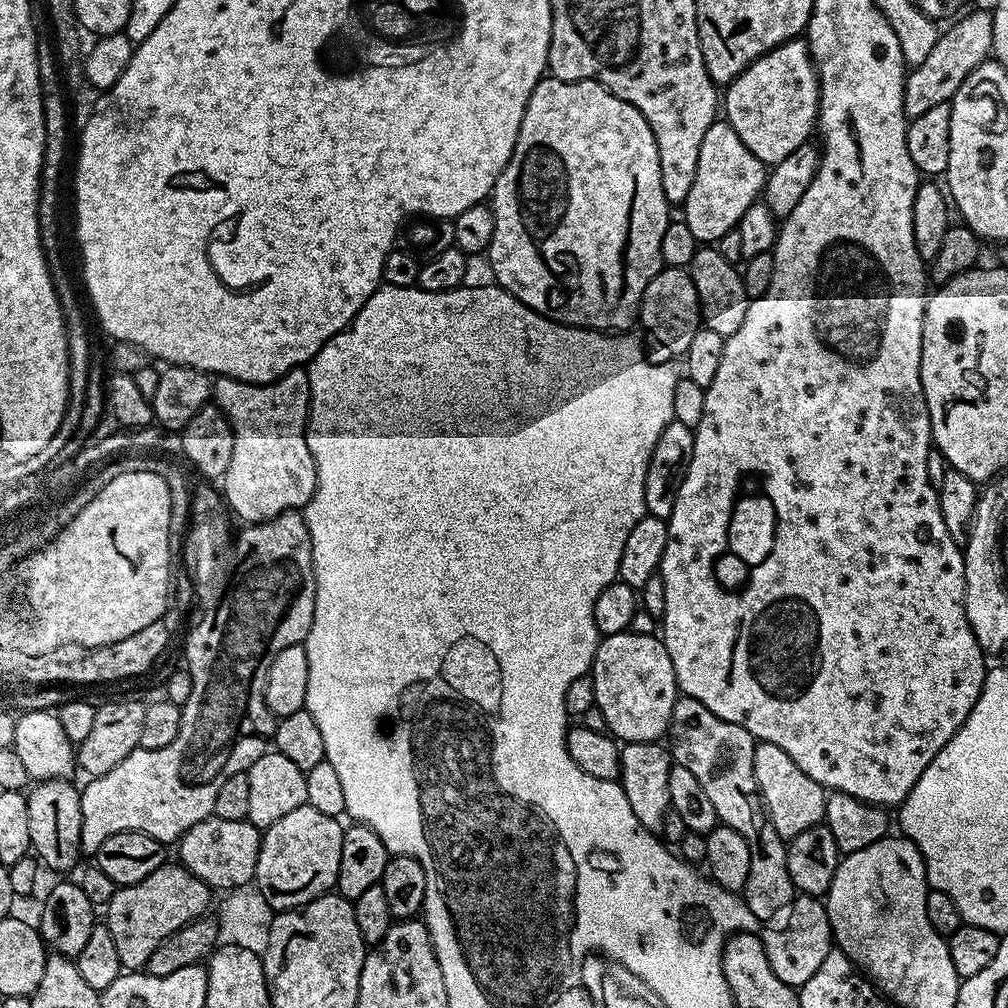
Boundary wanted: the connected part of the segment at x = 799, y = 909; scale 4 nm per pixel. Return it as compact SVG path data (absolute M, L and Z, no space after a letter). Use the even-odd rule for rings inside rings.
M799 895L783 912L775 912L763 927L760 937L770 958L774 974L782 982L799 988L810 980L811 975L822 966L822 961L832 950L834 937L829 926L828 910L817 897Z

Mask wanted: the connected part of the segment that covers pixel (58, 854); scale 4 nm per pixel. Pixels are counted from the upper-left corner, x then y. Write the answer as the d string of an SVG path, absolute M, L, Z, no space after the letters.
M68 778L39 781L36 793L28 801L30 812L31 851L38 857L45 869L68 872L82 859L80 839L82 838L81 789L72 785Z

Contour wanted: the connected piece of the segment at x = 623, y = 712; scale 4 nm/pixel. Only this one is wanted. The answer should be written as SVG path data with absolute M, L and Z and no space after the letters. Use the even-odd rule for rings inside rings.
M619 632L603 637L596 648L596 657L590 669L596 695L595 707L606 714L606 726L617 741L624 744L634 742L656 742L667 733L672 722L674 702L678 695L674 666L670 662L670 654L666 650L663 639L659 635Z

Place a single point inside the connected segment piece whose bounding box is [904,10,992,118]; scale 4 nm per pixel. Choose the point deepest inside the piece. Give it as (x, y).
(962, 47)

